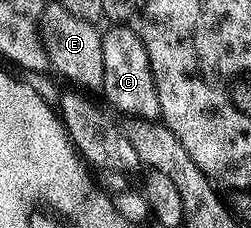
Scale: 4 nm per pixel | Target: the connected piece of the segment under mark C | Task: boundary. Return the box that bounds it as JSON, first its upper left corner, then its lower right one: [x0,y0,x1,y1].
[101,25,160,121]

